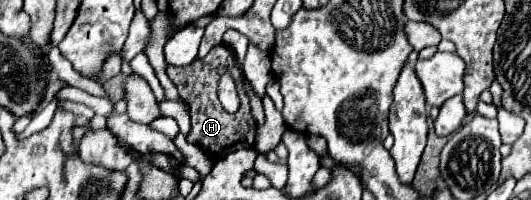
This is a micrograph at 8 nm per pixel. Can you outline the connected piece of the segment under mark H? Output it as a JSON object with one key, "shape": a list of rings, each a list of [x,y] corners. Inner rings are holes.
{"shape":[[[215,45],[203,59],[195,59],[191,65],[185,65],[185,67],[169,65],[167,67],[169,79],[175,83],[175,87],[181,93],[181,99],[189,105],[189,111],[191,111],[191,131],[187,135],[187,141],[193,145],[199,145],[213,159],[221,157],[221,149],[225,155],[233,149],[243,149],[243,147],[255,145],[257,123],[251,115],[251,107],[249,107],[249,99],[247,99],[245,91],[239,93],[241,107],[237,113],[227,113],[217,97],[219,79],[227,69],[231,69],[231,65],[235,63],[233,59],[235,57],[233,57],[231,49],[227,49],[225,45]]]}

